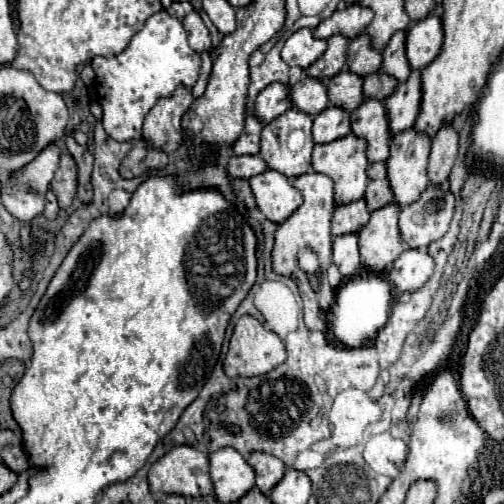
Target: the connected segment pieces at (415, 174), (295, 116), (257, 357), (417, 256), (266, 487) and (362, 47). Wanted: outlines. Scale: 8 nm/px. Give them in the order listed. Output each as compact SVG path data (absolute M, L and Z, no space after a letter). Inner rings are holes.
M407 128L391 138L391 156L385 162L395 194L395 202L407 206L429 186L427 160L431 138L415 128Z
M287 110L275 120L267 122L261 132L261 152L259 156L269 164L271 170L277 170L289 178L307 174L311 170L311 150L315 146L311 136L313 116L301 110ZM293 130L305 132L305 144L297 152L289 150L289 134Z
M245 314L239 318L239 322L235 324L235 330L233 330L233 336L231 336L231 342L229 342L229 350L227 350L227 356L225 356L225 364L223 364L223 370L229 378L235 378L235 376L243 376L243 378L249 378L249 376L261 376L261 374L267 374L269 370L277 368L279 364L285 362L285 344L283 340L267 330L257 318Z
M407 248L395 262L389 272L391 282L397 294L413 292L423 286L435 272L433 256L425 248Z
M253 452L247 460L257 472L257 486L263 494L269 494L273 486L285 476L287 466L283 460L277 460L277 456L265 452Z
M359 34L357 38L351 40L349 44L349 54L347 54L347 66L351 72L359 76L367 76L371 72L377 72L381 68L381 52L373 48L369 34Z

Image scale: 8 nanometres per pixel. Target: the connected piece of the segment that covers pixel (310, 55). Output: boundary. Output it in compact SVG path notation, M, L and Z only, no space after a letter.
M301 28L287 38L281 50L281 56L289 66L309 68L325 52L325 48L327 48L327 42L313 38L311 28Z

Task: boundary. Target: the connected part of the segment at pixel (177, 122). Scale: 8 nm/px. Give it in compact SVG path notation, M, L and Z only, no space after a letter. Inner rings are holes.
M177 88L173 96L165 96L157 100L157 104L147 112L143 124L143 138L151 142L153 148L161 148L167 154L175 152L185 136L181 128L181 118L185 110L191 106L193 94L191 88Z

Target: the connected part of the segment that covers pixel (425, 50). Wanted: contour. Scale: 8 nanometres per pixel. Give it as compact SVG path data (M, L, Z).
M437 16L413 22L407 30L407 58L411 68L425 68L443 46L443 24Z

